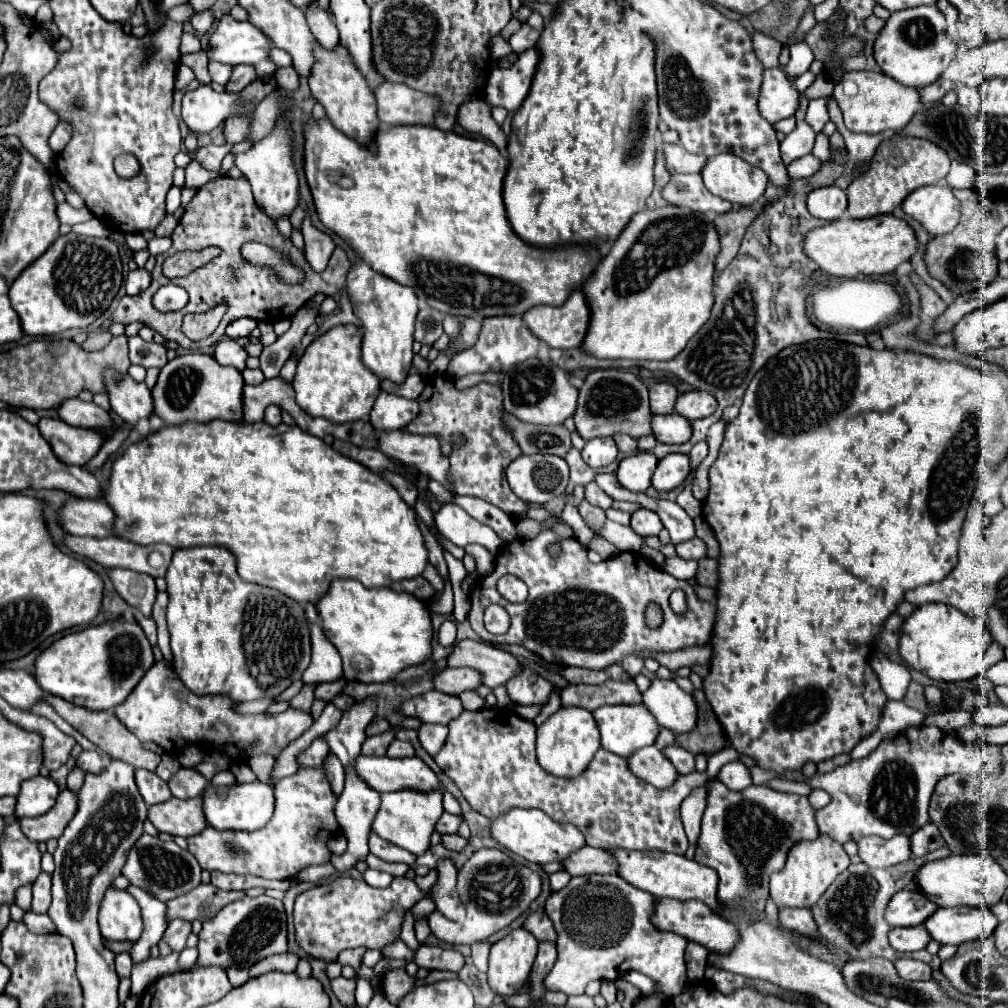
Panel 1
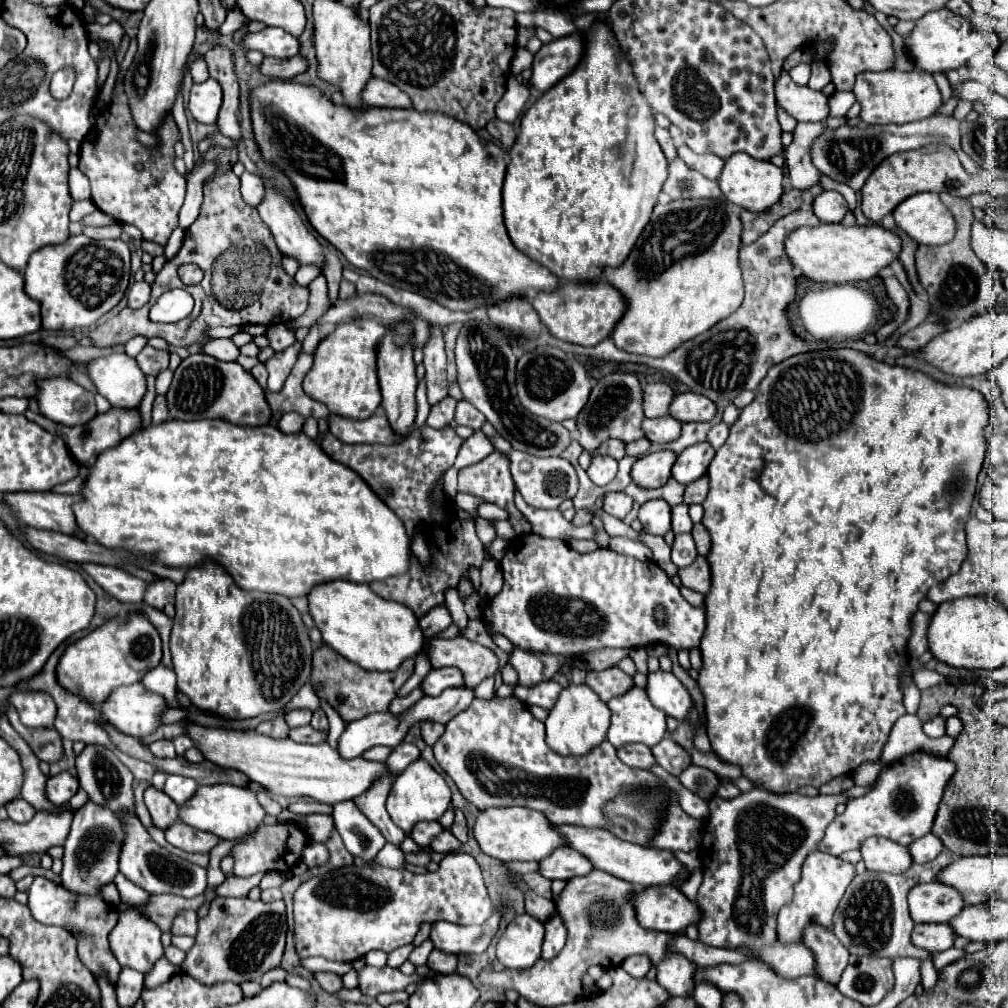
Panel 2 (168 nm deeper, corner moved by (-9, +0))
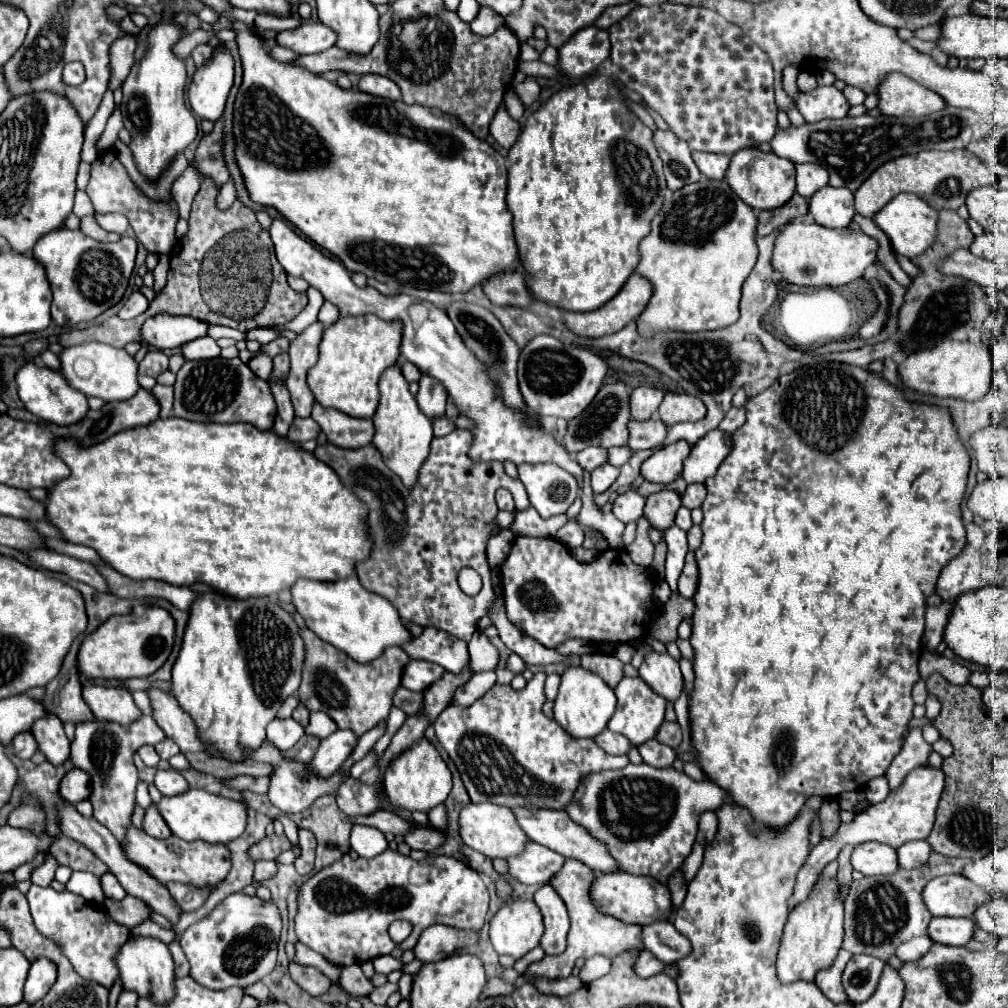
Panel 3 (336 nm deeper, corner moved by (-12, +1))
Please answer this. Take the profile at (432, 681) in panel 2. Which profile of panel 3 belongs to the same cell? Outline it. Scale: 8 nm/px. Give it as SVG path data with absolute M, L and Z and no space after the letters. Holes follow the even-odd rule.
M410 659L408 667L404 667L402 687L410 689L410 691L424 691L434 681L438 681L442 677L442 673L444 673L444 669L440 665L436 665L436 663Z

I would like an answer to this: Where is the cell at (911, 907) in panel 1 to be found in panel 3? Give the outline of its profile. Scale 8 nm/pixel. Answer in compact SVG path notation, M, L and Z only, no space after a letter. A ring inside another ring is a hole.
M964 875L936 877L924 889L924 903L934 917L972 917L988 899L988 893Z

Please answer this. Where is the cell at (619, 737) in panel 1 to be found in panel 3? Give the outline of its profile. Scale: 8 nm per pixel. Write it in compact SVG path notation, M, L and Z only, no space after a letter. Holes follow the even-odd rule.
M624 677L616 685L616 697L618 705L616 711L608 723L608 729L614 733L622 733L632 745L642 745L648 739L652 739L664 721L664 709L666 709L666 699L662 695L656 695L640 677Z

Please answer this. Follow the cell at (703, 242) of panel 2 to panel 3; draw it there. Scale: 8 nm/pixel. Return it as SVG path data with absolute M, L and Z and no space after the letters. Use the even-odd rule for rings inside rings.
M700 177L700 181L672 193L674 207L656 223L640 243L642 259L636 273L654 283L654 295L638 317L638 331L652 337L660 331L714 331L736 323L742 283L756 257L758 215L726 181Z

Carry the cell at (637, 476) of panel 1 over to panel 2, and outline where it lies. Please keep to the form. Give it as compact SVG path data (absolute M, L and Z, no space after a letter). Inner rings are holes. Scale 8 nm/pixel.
M671 450L651 452L641 456L633 468L631 478L641 488L661 488L671 478L671 466L675 464L675 454Z

